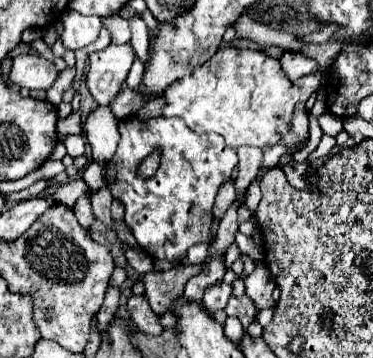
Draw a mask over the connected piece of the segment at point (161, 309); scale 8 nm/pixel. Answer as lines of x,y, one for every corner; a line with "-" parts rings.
185,263
171,271
147,273
143,277
143,285
145,285
145,295
147,295
153,311
159,315
169,313
171,307
175,305
175,301
179,297
183,297
187,279
191,279
193,275
199,275
201,269
203,269
203,263
197,263
197,265

